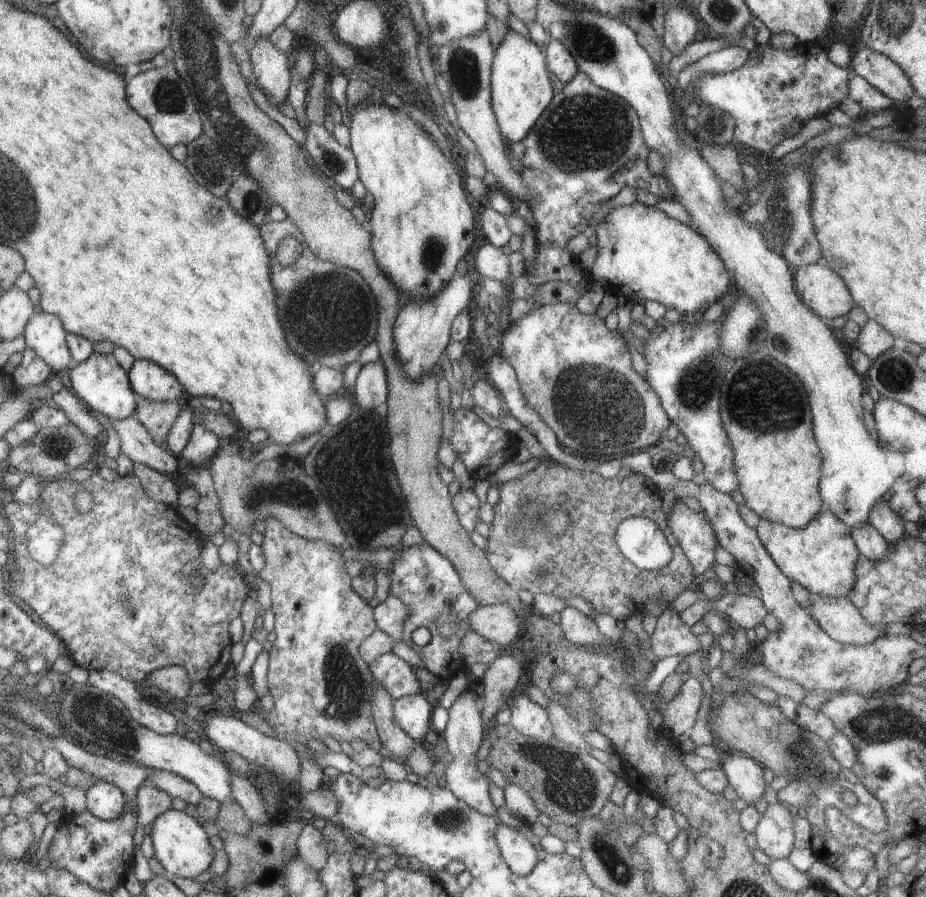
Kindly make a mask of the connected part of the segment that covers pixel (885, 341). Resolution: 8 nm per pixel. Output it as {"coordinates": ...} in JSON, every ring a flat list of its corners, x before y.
{"coordinates":[[868,319,860,327,856,338,857,349,872,361,876,356,895,346,898,342,878,322]]}

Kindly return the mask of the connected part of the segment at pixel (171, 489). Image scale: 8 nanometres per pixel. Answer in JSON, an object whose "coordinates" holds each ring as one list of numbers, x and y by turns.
{"coordinates":[[141,463,132,464,131,474,135,475,147,496,156,503,163,503,175,510,177,506,178,484,169,476,161,474]]}

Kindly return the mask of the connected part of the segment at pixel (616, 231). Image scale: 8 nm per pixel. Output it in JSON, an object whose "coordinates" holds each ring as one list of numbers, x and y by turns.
{"coordinates":[[637,201,630,205,616,206,609,210,593,229,596,238,595,247,597,248,597,252,596,259,590,269,592,279,595,281,606,280,608,289,613,290,616,295,622,295,632,304,635,302,642,302,643,304,645,301,657,301,665,306,665,308,669,307,677,309,681,314,686,315,689,313,699,313,700,308,703,305,707,308,713,302,721,300,725,292,727,292,727,286,729,285,729,274,727,274,727,269,724,267,719,256,717,256,715,250,713,250,711,245,705,240,705,238,703,238,703,235,691,227,686,226,671,217,667,217,667,214,663,213,663,211,656,207,646,206]]}

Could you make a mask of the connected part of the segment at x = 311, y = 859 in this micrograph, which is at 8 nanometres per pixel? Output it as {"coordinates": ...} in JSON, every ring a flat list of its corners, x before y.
{"coordinates":[[303,825,295,840,296,854,308,867,320,871,328,857,325,840,314,825]]}

